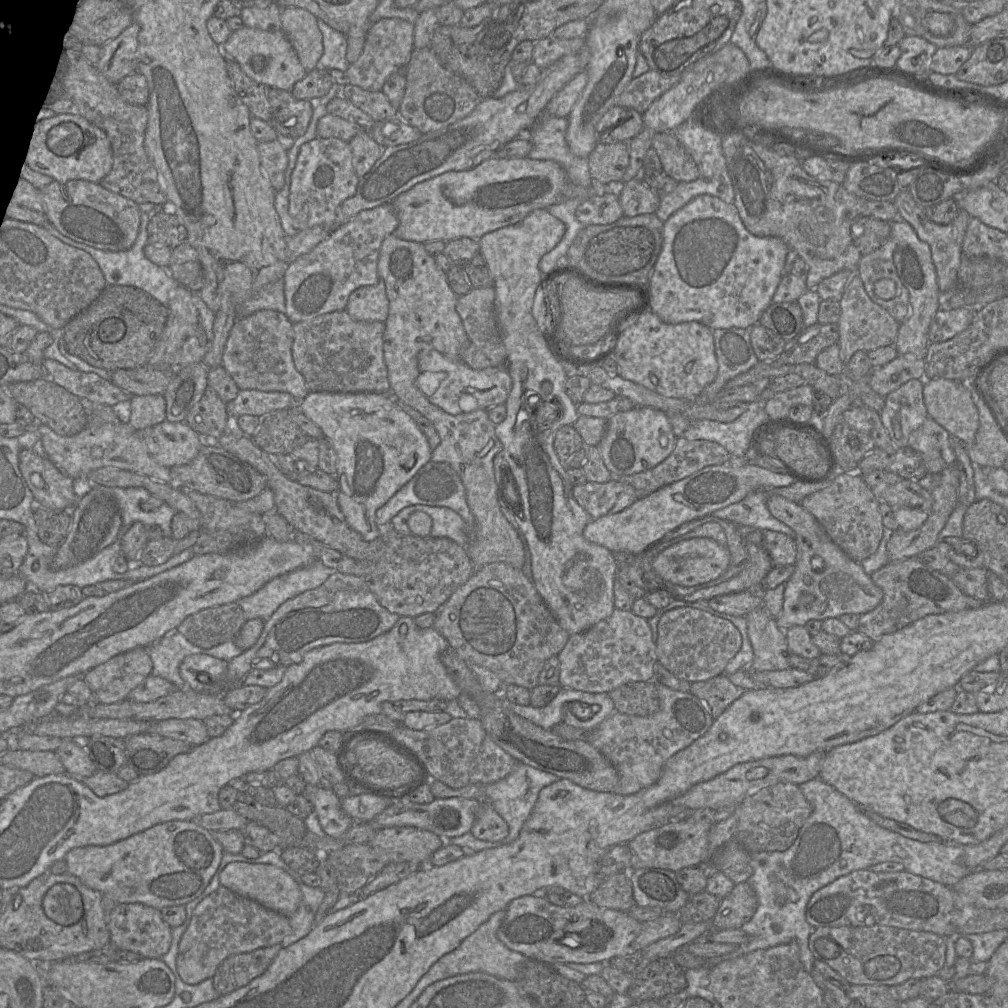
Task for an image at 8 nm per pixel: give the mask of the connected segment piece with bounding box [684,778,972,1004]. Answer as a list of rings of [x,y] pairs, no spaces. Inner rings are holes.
[[[820,778],[811,779],[798,786],[811,804],[812,812],[801,827],[793,844],[784,851],[762,851],[751,853],[749,864],[753,868],[753,873],[747,882],[752,886],[756,893],[758,906],[751,920],[743,924],[740,928],[748,935],[748,941],[740,944],[734,952],[707,958],[705,960],[705,965],[695,969],[685,970],[684,974],[687,986],[684,990],[684,998],[701,997],[711,1004],[717,1003],[711,991],[708,990],[709,973],[712,967],[722,961],[731,960],[758,949],[766,949],[780,944],[786,944],[791,940],[796,940],[799,946],[800,961],[804,969],[810,973],[814,967],[815,959],[809,949],[809,937],[813,927],[806,920],[807,903],[816,891],[852,871],[868,869],[870,866],[881,862],[893,861],[903,864],[905,870],[912,874],[931,879],[949,887],[953,887],[962,878],[972,872],[964,864],[964,846],[966,845],[921,842],[885,829],[871,820],[858,805],[852,802],[844,794]],[[777,897],[784,897],[785,904],[777,904]]]

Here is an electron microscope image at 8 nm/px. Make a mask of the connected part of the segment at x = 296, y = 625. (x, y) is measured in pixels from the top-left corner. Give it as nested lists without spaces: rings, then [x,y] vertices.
[[[335,572],[321,586],[284,602],[265,622],[257,642],[228,662],[225,691],[242,683],[254,663],[270,659],[288,667],[300,663],[310,650],[333,643],[372,640],[393,628],[400,616],[380,605],[365,577]]]

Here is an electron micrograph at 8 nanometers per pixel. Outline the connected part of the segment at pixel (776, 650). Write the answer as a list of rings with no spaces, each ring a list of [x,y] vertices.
[[[758,608],[744,616],[747,621],[747,633],[750,643],[753,648],[753,661],[750,665],[750,669],[753,671],[779,671],[790,668],[789,657],[791,655],[786,643],[785,633],[781,630],[776,620],[770,616],[770,614],[764,608]]]

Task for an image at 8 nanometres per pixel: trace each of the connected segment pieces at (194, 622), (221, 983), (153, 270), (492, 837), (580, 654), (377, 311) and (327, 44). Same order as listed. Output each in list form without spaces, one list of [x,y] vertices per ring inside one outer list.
[[[232,602],[188,616],[177,631],[194,645],[207,649],[235,640],[246,621],[239,603]]]
[[[275,944],[227,957],[211,978],[218,995],[233,992],[263,974],[283,948]]]
[[[154,204],[155,207],[151,213],[141,213],[140,227],[138,236],[131,248],[124,251],[108,251],[93,248],[83,243],[76,242],[63,234],[61,234],[48,220],[42,225],[54,237],[59,239],[64,244],[87,252],[98,264],[101,269],[107,286],[110,285],[129,285],[136,286],[148,292],[151,296],[157,299],[162,304],[168,306],[173,292],[180,284],[168,272],[167,268],[163,268],[151,262],[144,255],[144,247],[148,244],[147,227],[152,216],[164,210],[163,204]]]
[[[482,802],[481,810],[470,833],[479,840],[499,842],[508,836],[509,827],[488,802]]]
[[[615,608],[606,619],[581,633],[571,635],[565,647],[558,654],[560,661],[559,685],[589,693],[609,693],[617,687],[639,681],[654,679],[654,664],[658,661],[656,644],[652,641],[652,631],[646,619],[635,615],[632,610]]]
[[[380,278],[376,285],[354,290],[348,298],[345,310],[358,322],[385,322],[389,313],[385,282]]]
[[[317,19],[317,24],[323,36],[324,51],[316,68],[324,70],[338,69],[345,72],[350,65],[346,58],[346,36],[321,19]]]

